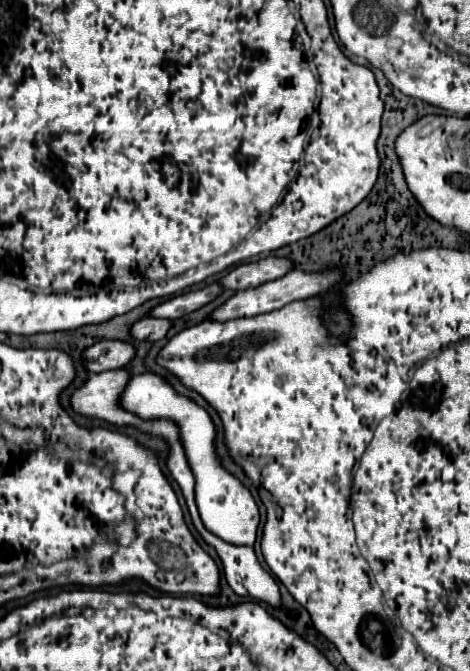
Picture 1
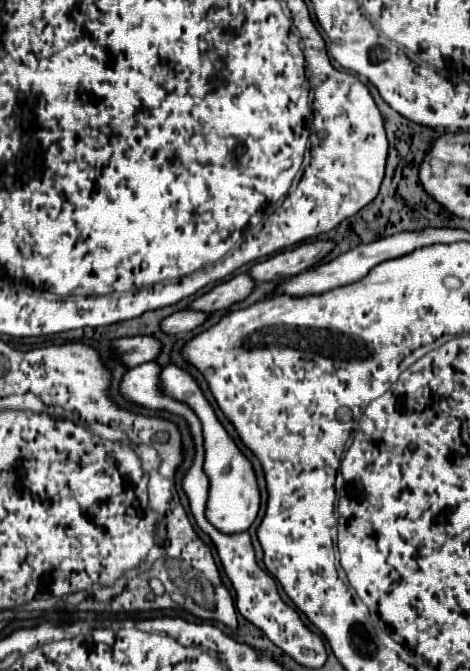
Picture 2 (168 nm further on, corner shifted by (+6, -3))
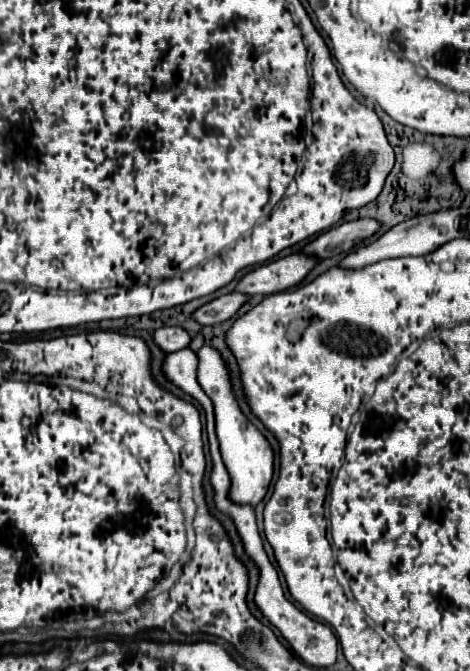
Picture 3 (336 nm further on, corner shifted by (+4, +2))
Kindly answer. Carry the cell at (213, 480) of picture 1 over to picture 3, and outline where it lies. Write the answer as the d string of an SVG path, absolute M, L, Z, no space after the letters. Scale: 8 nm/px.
M202 346L200 350L200 370L198 370L198 380L204 392L212 398L214 402L214 412L216 412L216 432L220 440L220 452L222 460L228 468L228 474L232 478L232 488L230 488L230 500L236 504L252 504L256 506L268 492L272 474L274 474L274 450L266 436L244 416L236 394L232 390L232 378L228 370L228 362L222 358L222 354L212 348L212 346Z

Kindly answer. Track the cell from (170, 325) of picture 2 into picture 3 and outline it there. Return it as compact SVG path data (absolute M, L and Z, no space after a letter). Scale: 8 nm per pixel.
M232 292L232 294L226 294L226 296L212 300L210 304L204 304L202 308L196 310L194 316L204 326L220 324L224 320L230 320L248 300L250 300L250 296L246 296L242 292Z

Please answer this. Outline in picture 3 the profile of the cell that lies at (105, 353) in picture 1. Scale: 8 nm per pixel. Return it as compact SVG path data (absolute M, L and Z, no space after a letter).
M172 326L172 328L158 328L154 330L154 342L164 350L164 352L178 352L182 348L188 348L192 336L180 328L180 326Z

